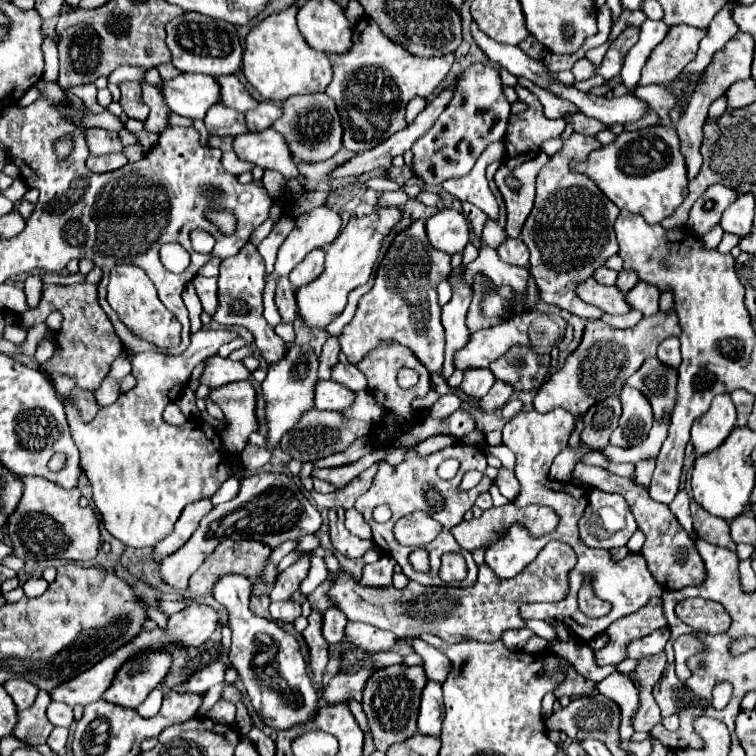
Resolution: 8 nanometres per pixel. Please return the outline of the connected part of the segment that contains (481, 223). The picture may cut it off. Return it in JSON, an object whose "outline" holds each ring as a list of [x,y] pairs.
{"outline":[[[463,204],[463,212],[467,214],[467,218],[469,218],[471,226],[473,226],[473,232],[479,236],[481,244],[485,244],[485,240],[481,238],[481,232],[483,232],[483,228],[485,228],[487,216],[485,216],[485,214],[483,214],[479,208],[473,208],[473,204]]]}

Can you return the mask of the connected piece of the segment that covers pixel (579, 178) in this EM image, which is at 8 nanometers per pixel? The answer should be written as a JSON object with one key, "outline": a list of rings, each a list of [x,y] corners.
{"outline":[[[573,132],[571,138],[565,140],[563,150],[553,154],[537,176],[535,206],[527,216],[521,232],[521,240],[531,252],[529,272],[539,286],[541,300],[585,320],[599,320],[603,316],[603,310],[577,300],[575,290],[581,282],[591,278],[599,266],[603,266],[611,256],[619,252],[619,244],[613,232],[619,210],[587,174],[571,172],[569,162],[573,158],[587,160],[589,154],[601,146],[603,144],[595,136],[577,132]]]}

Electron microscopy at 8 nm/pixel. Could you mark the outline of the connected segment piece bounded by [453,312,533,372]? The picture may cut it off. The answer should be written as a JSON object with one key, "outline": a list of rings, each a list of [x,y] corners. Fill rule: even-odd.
{"outline":[[[531,312],[517,314],[517,316],[513,316],[513,320],[509,320],[505,324],[471,334],[469,344],[455,352],[453,366],[461,372],[471,370],[471,368],[489,368],[489,364],[497,356],[507,352],[509,346],[513,346],[513,344],[527,346],[529,344],[527,330],[531,324],[529,316],[533,316],[533,314]]]}

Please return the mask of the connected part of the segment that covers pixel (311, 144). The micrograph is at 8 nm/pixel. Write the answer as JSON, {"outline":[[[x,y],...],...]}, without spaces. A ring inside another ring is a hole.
{"outline":[[[327,94],[293,96],[285,100],[283,116],[273,124],[273,128],[285,136],[297,162],[323,162],[323,160],[329,160],[341,148],[343,128],[337,116],[337,108]]]}

